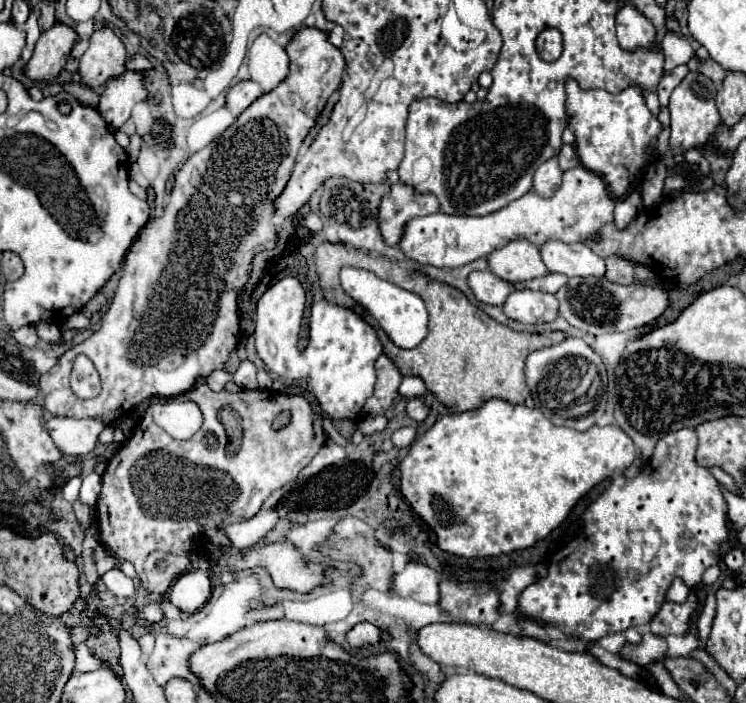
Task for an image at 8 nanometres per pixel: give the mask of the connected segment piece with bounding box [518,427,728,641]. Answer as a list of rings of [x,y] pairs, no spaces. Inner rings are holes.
[[[686,427],[668,433],[656,443],[654,455],[634,479],[626,479],[624,475],[614,477],[610,487],[582,515],[584,535],[578,547],[564,561],[560,561],[558,569],[550,569],[548,577],[538,579],[522,591],[518,599],[522,615],[552,625],[570,637],[598,641],[610,633],[648,625],[648,621],[652,621],[652,617],[660,611],[660,605],[666,601],[664,595],[674,577],[680,577],[690,589],[698,585],[702,581],[702,573],[718,561],[720,543],[728,539],[728,507],[718,489],[718,481],[706,467],[696,463],[696,445],[698,439],[694,429]],[[632,529],[654,529],[658,533],[660,545],[650,561],[644,559],[642,545],[628,537]]]

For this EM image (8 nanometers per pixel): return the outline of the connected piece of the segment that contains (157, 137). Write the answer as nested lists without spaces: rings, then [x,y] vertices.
[[[156,119],[156,121],[152,123],[152,127],[150,127],[150,135],[154,137],[154,141],[156,141],[160,147],[164,147],[164,149],[172,147],[172,125],[170,125],[170,123]]]

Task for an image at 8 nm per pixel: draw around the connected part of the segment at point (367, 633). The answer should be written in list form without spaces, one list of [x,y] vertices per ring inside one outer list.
[[[358,623],[358,625],[346,635],[346,639],[348,639],[348,643],[350,643],[352,647],[366,647],[366,645],[378,641],[380,637],[384,637],[382,631],[380,631],[378,627],[374,627],[374,625],[370,625],[370,623]]]

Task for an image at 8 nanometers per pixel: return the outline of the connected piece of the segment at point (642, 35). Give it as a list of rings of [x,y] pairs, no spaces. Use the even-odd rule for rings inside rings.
[[[626,5],[616,15],[616,35],[622,49],[638,49],[638,47],[654,47],[656,31],[652,23],[636,11],[632,5]]]

